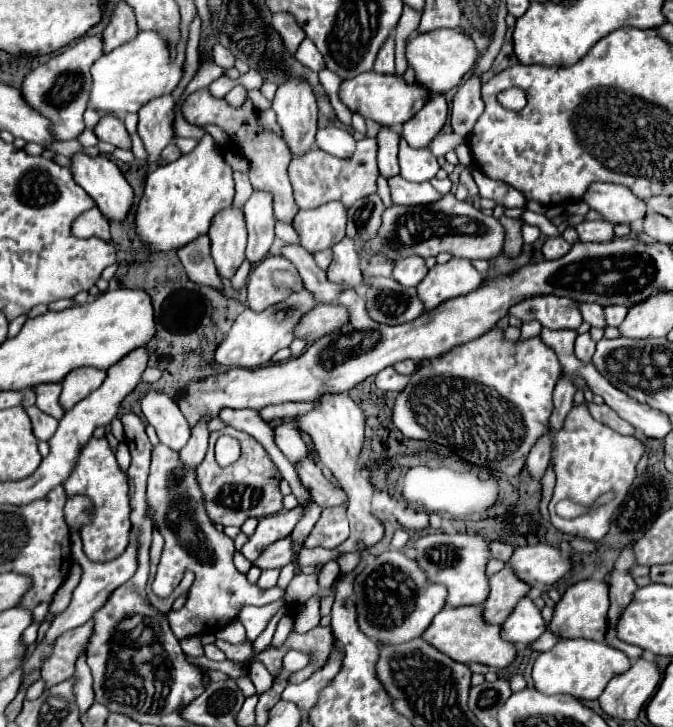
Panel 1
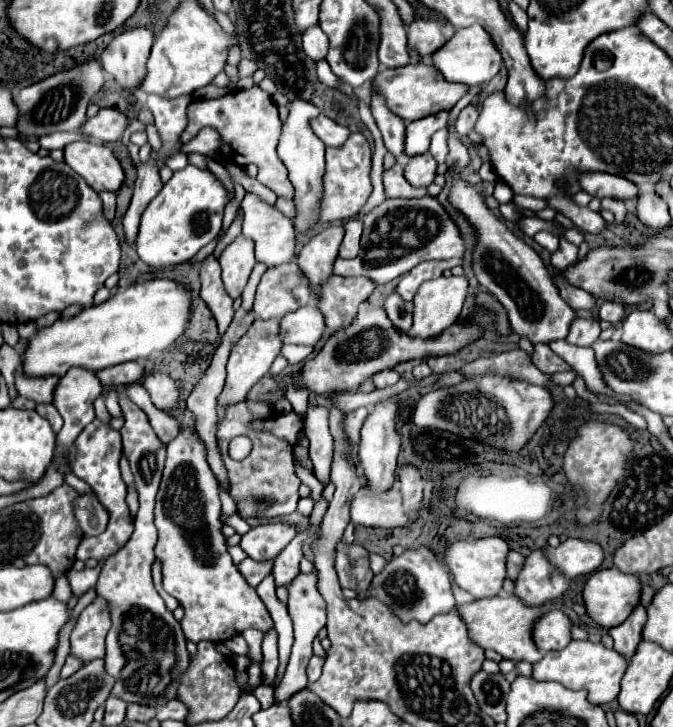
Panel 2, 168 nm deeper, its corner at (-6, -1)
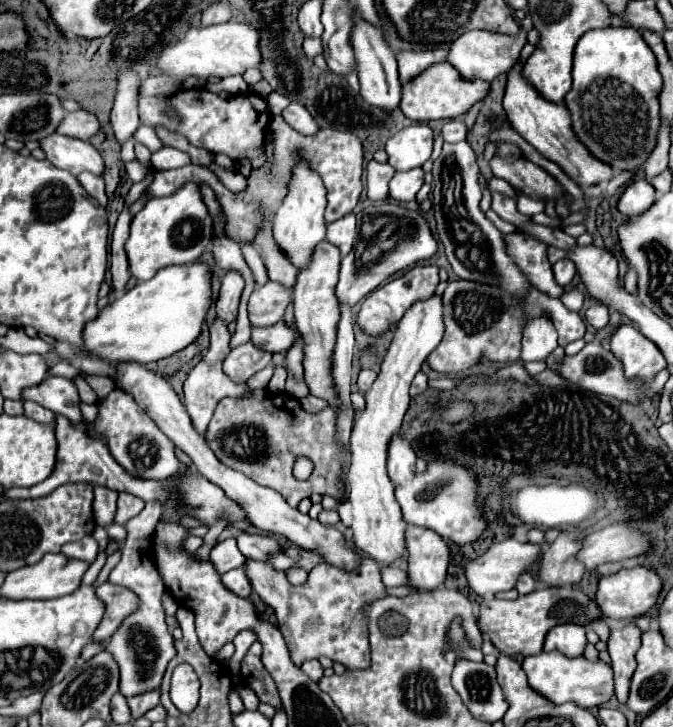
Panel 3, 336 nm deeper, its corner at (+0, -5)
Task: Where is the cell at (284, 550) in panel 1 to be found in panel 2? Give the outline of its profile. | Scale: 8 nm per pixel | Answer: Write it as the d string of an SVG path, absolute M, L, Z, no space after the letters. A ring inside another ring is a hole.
M247 557L243 563L239 563L239 571L251 587L257 587L263 581L263 577L267 577L273 571L273 559L267 559L267 561L259 563L259 561Z

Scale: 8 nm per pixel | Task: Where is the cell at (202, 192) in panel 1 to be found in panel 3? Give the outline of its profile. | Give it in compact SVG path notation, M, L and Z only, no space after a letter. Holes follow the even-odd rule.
M185 185L175 195L169 195L169 197L149 199L147 205L133 217L129 239L125 241L125 253L129 257L129 271L137 281L149 281L165 265L183 265L183 263L199 261L203 249L211 243L211 233L213 233L213 219L195 185Z

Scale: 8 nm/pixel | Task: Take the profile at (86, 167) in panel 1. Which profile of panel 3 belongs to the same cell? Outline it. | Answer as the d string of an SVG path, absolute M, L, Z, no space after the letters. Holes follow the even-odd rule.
M53 133L41 139L39 147L43 149L47 161L73 175L79 175L83 171L93 171L95 175L103 173L103 159L89 141Z

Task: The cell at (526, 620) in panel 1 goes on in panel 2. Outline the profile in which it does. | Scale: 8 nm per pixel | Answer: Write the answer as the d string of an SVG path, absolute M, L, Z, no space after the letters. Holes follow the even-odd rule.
M547 609L533 623L531 635L533 635L533 641L535 641L537 649L541 653L547 653L547 651L563 649L571 641L569 627L571 627L571 621L563 611Z

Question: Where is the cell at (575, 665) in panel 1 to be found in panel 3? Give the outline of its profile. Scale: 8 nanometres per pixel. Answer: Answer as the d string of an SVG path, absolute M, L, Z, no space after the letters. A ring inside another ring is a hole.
M543 651L539 655L527 657L523 661L523 671L527 673L529 687L533 687L533 691L537 691L555 705L573 701L579 707L589 709L607 703L613 695L613 671L603 661L587 661L585 657L569 659L559 651L551 651L551 653Z

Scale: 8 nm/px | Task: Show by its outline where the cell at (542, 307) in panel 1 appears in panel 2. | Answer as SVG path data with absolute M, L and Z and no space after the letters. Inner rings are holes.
M453 133L449 135L449 155L447 165L455 173L455 185L451 187L451 203L475 225L477 229L477 247L473 253L473 269L477 281L491 291L501 305L507 309L509 323L517 335L529 337L531 343L549 343L555 339L565 339L569 333L571 323L577 319L577 313L565 303L565 299L559 295L557 285L553 283L547 265L541 261L541 257L519 237L515 237L483 203L479 191L475 187L469 187L459 171L469 163L469 149L467 145L457 139Z

